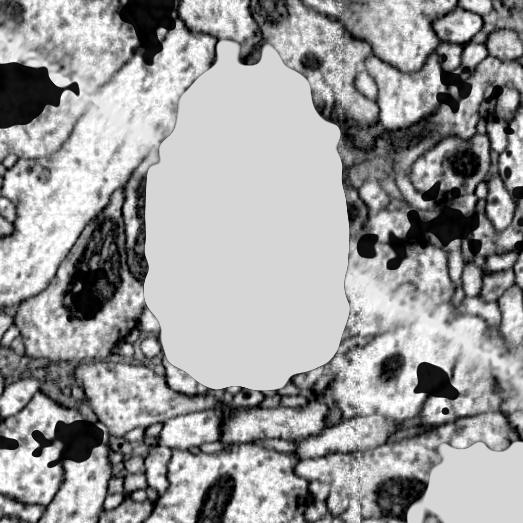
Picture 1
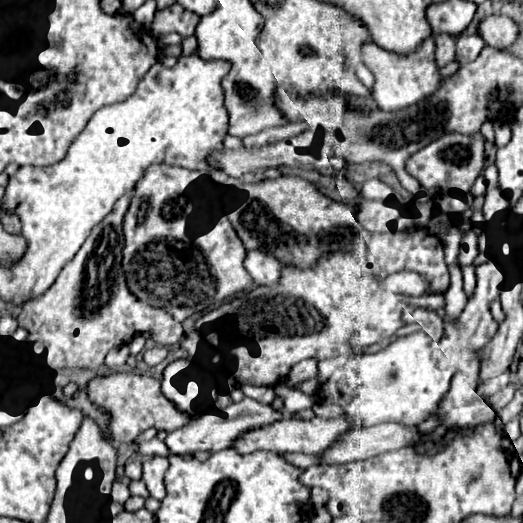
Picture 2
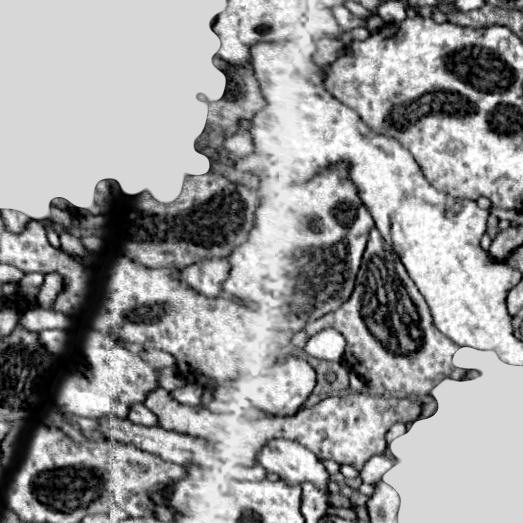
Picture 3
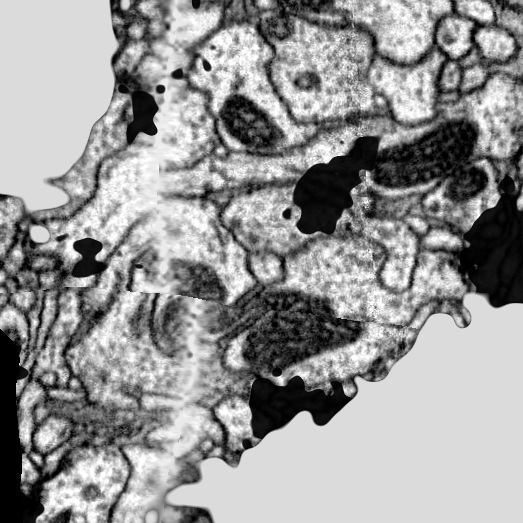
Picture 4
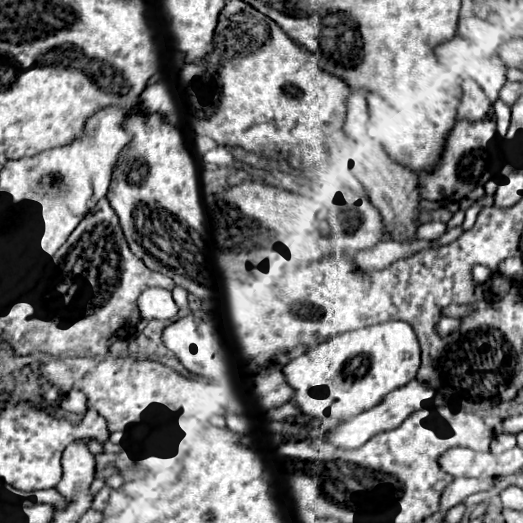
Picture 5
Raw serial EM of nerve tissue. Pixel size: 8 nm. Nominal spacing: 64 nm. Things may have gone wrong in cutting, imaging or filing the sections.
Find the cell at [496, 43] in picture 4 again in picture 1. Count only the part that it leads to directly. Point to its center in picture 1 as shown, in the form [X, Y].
[505, 44]

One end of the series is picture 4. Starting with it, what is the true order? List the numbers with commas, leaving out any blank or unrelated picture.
4, 2, 1, 3, 5

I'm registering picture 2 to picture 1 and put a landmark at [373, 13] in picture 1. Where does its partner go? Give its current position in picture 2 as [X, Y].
[373, 4]

